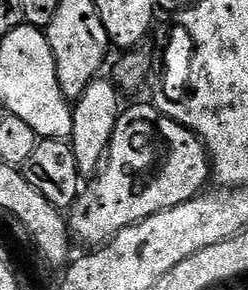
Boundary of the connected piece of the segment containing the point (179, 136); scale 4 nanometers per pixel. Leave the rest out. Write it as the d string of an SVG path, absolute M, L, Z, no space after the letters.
M153 103L134 104L131 108L123 107L119 111L116 130L112 134L112 142L106 151L104 163L89 181L90 189L88 184L85 191L79 195L78 201L68 210L68 223L73 239L77 243L79 240L80 243L87 244L87 249L97 250L109 244L120 230L160 210L168 210L172 206L180 206L193 200L211 180L210 153L206 151L205 144L196 133L165 116Z

